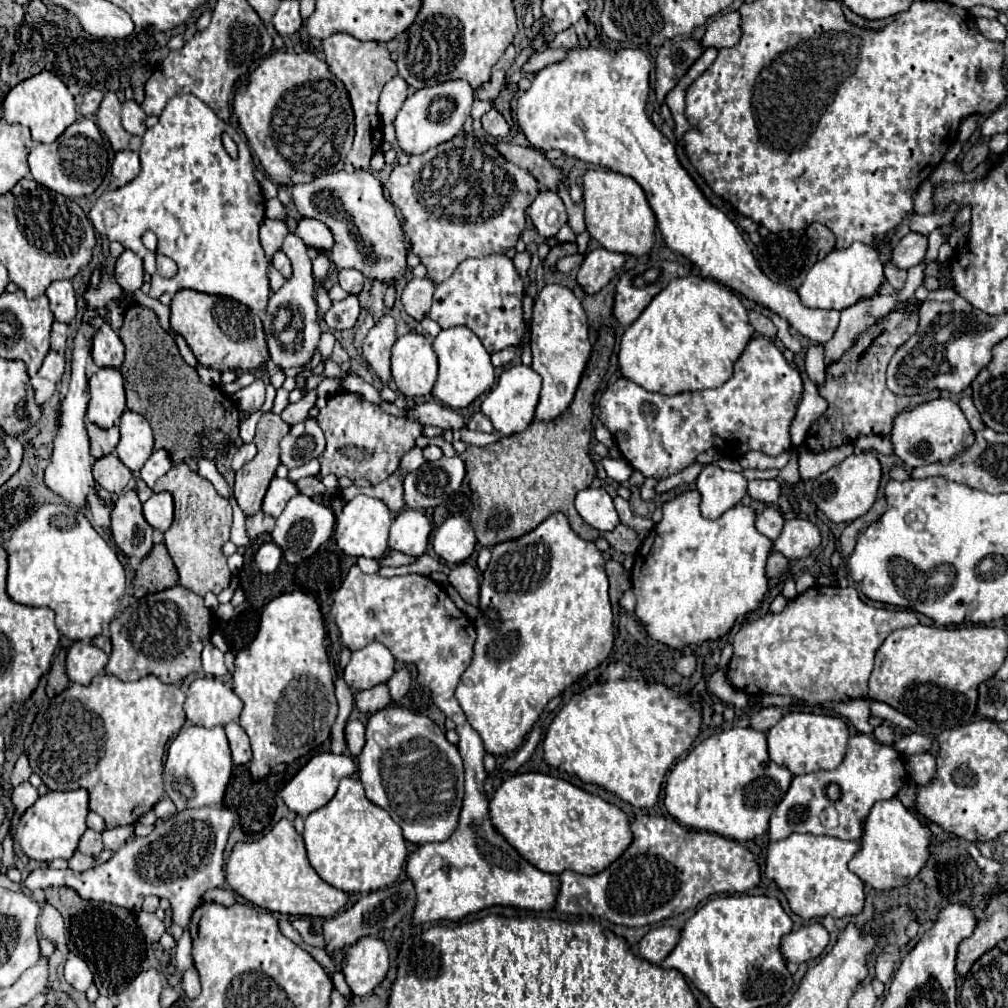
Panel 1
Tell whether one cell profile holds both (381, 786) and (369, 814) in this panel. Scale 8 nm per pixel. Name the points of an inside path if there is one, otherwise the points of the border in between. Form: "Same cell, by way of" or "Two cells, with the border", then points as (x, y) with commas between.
Two cells, with the border (359, 779), (365, 788), (367, 799), (377, 805), (377, 807), (387, 811), (391, 819), (399, 824), (403, 837), (409, 846)

